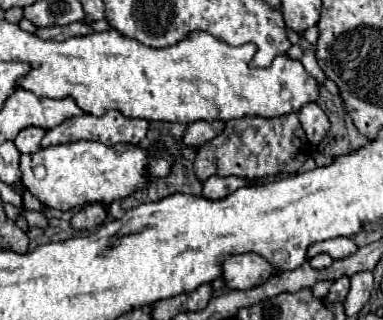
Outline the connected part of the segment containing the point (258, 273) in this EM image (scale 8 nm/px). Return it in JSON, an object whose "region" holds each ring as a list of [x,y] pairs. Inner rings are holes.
{"region":[[[255,253],[233,255],[223,261],[223,281],[229,289],[251,289],[265,283],[273,275],[273,267]]]}

